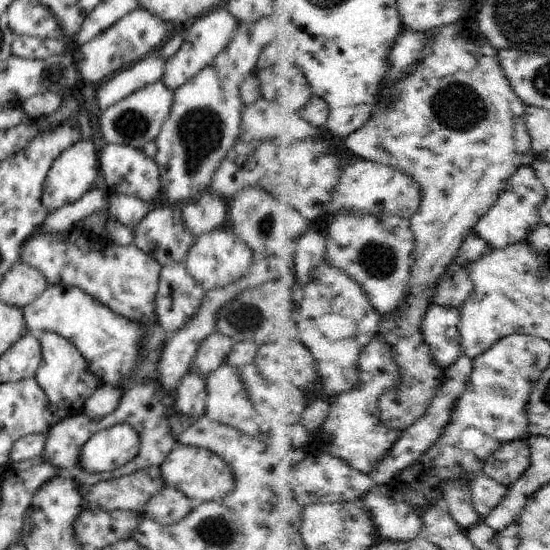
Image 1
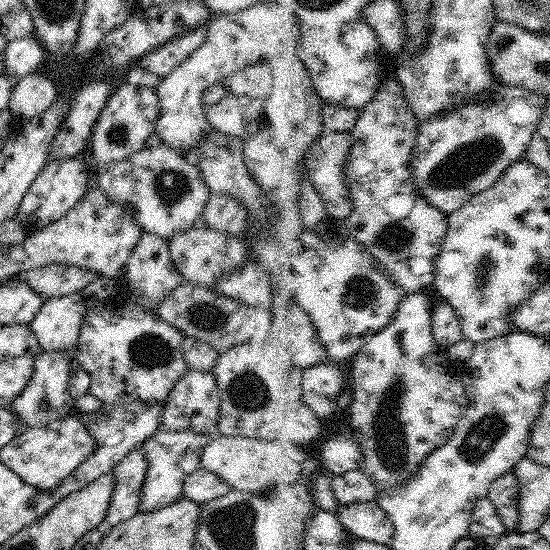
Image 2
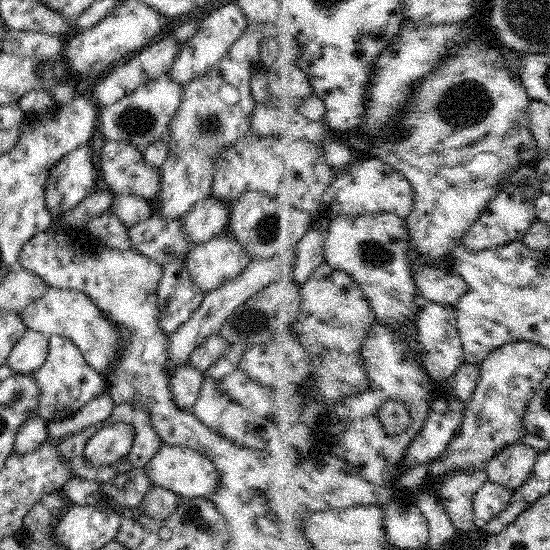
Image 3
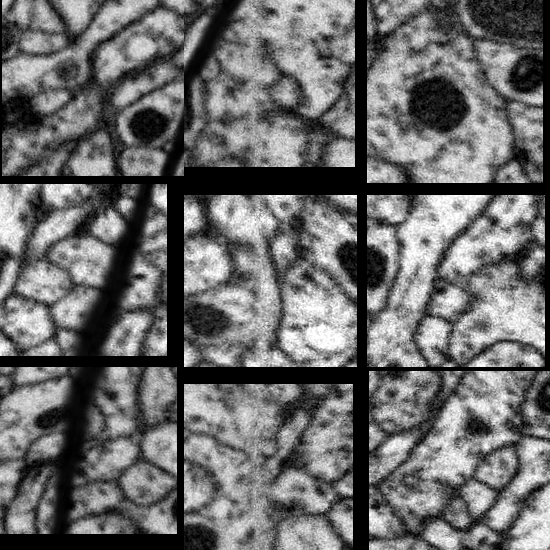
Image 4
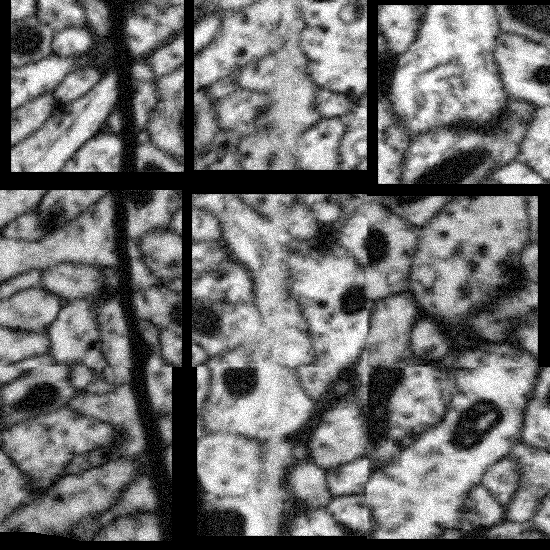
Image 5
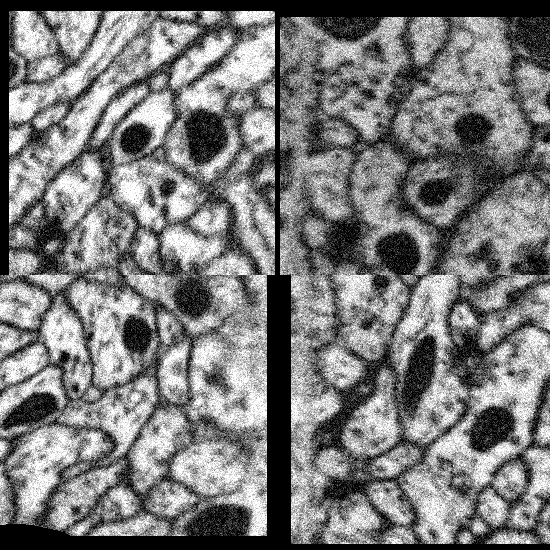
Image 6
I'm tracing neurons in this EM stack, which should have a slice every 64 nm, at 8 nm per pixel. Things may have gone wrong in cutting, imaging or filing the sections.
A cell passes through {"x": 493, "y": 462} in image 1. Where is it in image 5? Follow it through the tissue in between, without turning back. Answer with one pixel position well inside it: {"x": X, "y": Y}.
{"x": 506, "y": 479}

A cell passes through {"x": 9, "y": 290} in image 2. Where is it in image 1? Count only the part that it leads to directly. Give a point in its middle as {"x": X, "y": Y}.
{"x": 2, "y": 325}

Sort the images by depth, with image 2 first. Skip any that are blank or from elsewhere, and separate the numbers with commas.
2, 5, 6, 4, 1, 3

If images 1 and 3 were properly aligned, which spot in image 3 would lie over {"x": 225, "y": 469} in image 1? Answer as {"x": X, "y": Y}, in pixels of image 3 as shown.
{"x": 221, "y": 468}

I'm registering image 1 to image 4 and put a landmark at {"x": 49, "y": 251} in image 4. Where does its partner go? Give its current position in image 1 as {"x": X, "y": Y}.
{"x": 36, "y": 252}

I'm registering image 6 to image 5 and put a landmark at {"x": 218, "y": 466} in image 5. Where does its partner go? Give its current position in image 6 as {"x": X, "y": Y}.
{"x": 215, "y": 466}

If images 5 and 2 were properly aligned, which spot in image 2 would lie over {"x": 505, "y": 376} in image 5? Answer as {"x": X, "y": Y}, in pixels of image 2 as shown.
{"x": 509, "y": 387}

